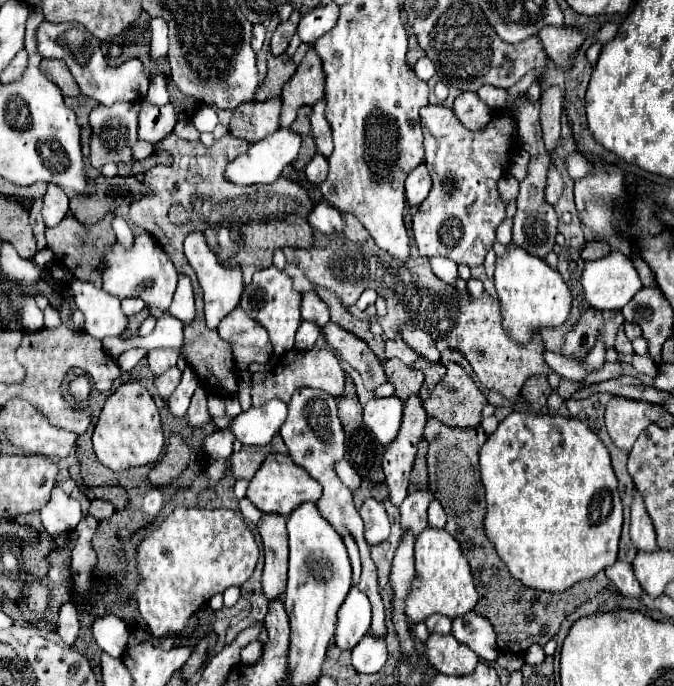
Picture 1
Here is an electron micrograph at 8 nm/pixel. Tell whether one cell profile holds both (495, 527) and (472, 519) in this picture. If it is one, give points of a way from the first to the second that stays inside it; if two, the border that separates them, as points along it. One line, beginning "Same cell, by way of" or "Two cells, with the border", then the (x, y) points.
Two cells, with the border (479, 465), (480, 478), (484, 485), (486, 497), (484, 530), (489, 541), (494, 545), (498, 556), (500, 556), (510, 574), (515, 578)

